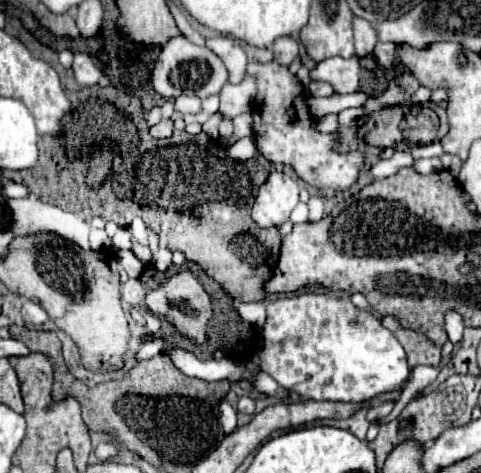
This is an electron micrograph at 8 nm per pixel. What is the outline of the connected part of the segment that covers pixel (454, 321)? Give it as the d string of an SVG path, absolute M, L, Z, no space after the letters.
M449 311L447 316L445 316L445 330L449 334L449 340L453 344L457 344L457 340L463 338L463 330L465 330L463 318L457 312Z

